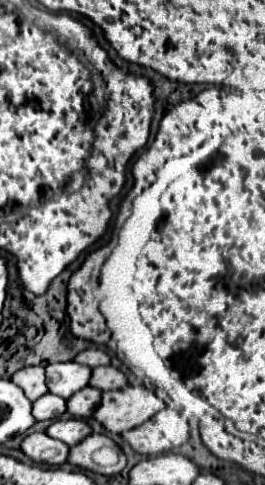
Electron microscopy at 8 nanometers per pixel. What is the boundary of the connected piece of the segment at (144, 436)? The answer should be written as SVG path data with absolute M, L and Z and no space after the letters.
M165 408L139 428L127 430L123 438L135 452L155 456L183 446L189 440L189 434L191 434L189 422L177 410Z

